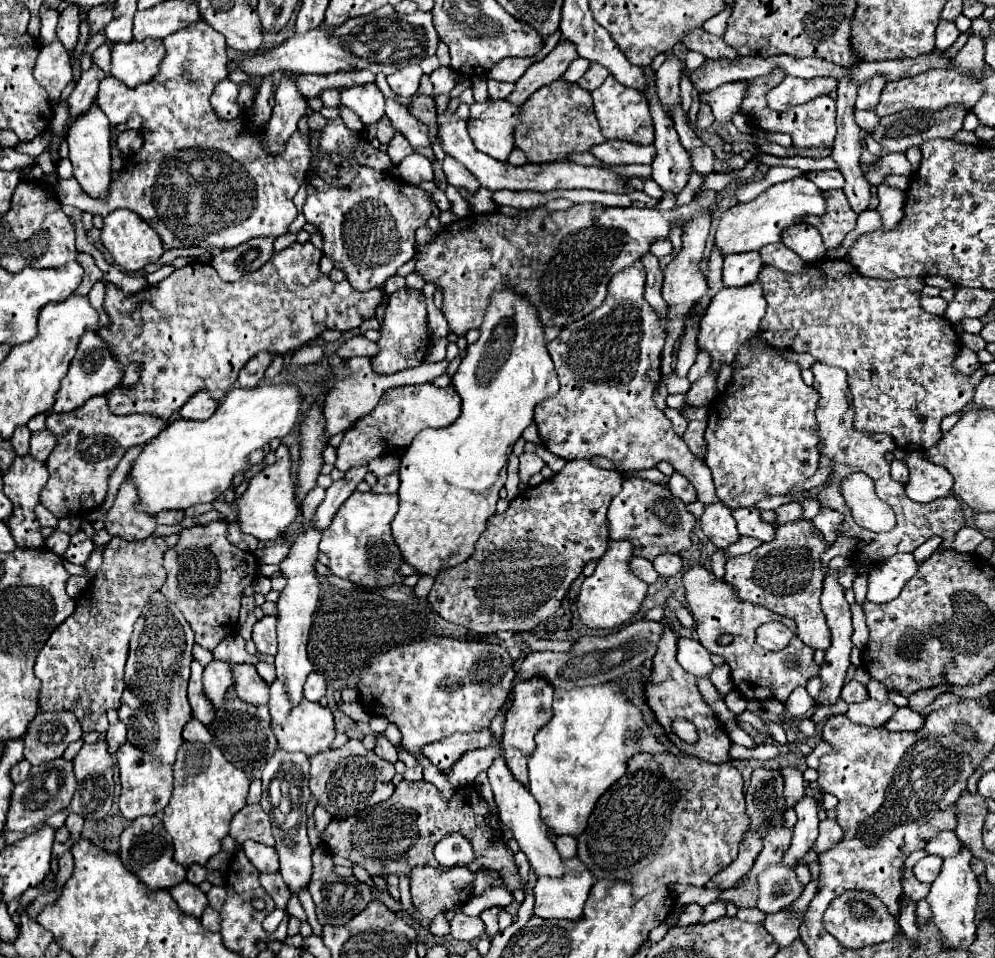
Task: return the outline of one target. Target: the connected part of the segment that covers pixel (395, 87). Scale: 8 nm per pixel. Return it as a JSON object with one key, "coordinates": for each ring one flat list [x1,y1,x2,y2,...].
{"coordinates":[[408,64,406,68,400,68,398,72,388,76,388,84,394,94,398,96,414,96,418,92,422,68,418,64]]}

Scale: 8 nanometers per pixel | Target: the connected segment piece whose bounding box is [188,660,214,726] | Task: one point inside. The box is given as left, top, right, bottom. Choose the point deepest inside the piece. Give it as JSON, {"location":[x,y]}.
{"location":[202,710]}

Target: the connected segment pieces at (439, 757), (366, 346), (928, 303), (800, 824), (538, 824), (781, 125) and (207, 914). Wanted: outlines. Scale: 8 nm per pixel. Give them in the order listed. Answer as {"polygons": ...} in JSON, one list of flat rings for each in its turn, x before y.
{"polygons":[[[488,728,480,732,468,732,468,734,456,732,434,744,426,744,426,748,422,748,422,754,440,770,450,770,454,762,462,758,462,754,466,754,468,750,490,746,490,742,492,742,492,734]],[[354,336,350,340,346,340,338,350,336,354,340,358,354,358,354,356,366,356,366,358,374,358,378,354,378,346,376,342,370,342,366,340,364,336]],[[922,296,920,298,920,304,922,304,922,308,926,308,926,312,930,312,930,314,936,314,936,316,944,316,944,312,946,312,946,300,942,300,940,296,938,298,930,298,930,296]],[[804,796,794,810,798,814,798,822,792,828,792,844,782,858,782,864,786,864,788,868,796,868,802,856,814,846,818,838,818,802]],[[496,758,492,762,492,766,488,768,488,780,490,780,490,786,494,790,494,800,496,800,496,806,500,810,500,820,512,832,512,838,518,842,520,850,528,856,530,866,534,868,536,876,552,876,552,878,562,876,564,862,562,862,554,842,548,838,546,824,540,818,538,802,534,800,534,796,528,792,526,786,522,786,520,782,514,780,510,770,506,768,504,758]],[[770,72,770,76,758,76,758,80,750,80,750,92,742,98,740,112,746,114,752,124,764,132,784,132,792,136,792,146,796,148,812,148,812,146,832,146,836,136,836,104,830,96,818,96,802,106,774,112,766,108,766,92,776,88,778,82,784,80,784,72]],[[206,908,204,910,204,914,202,914,202,926,206,928,206,930,210,930,210,932,220,932,220,914,214,910,214,908]]]}

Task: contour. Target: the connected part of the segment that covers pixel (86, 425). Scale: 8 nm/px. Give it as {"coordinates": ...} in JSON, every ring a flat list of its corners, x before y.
{"coordinates":[[94,396,74,412,52,412,46,418,46,430,56,436,56,448,46,460,50,478,40,492,40,504,46,506,56,518,88,514,102,504,108,490,108,478,126,450,150,442,162,432,162,428,166,428,166,424,168,422,148,414,110,414,106,396]]}

